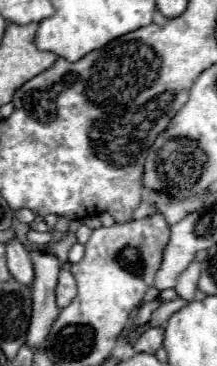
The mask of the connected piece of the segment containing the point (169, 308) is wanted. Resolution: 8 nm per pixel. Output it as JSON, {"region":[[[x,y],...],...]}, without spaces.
{"region":[[[177,297],[177,299],[173,299],[173,301],[169,301],[169,303],[163,303],[163,305],[159,305],[159,309],[157,311],[153,311],[153,315],[151,315],[151,321],[149,321],[149,327],[161,327],[175,311],[179,311],[181,307],[185,305],[185,301],[181,299],[181,297]]]}

